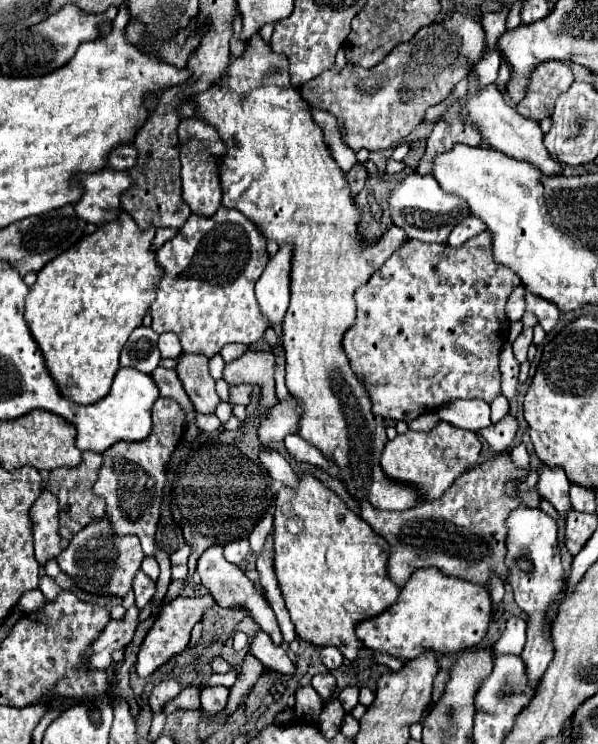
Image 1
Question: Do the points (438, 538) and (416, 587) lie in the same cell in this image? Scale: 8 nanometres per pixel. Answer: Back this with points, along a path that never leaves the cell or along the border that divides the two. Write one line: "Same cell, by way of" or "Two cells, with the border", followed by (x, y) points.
Two cells, with the border (401, 587), (407, 584), (417, 570), (432, 567), (439, 568), (439, 570), (442, 570), (449, 576), (462, 578), (463, 580), (487, 587)

